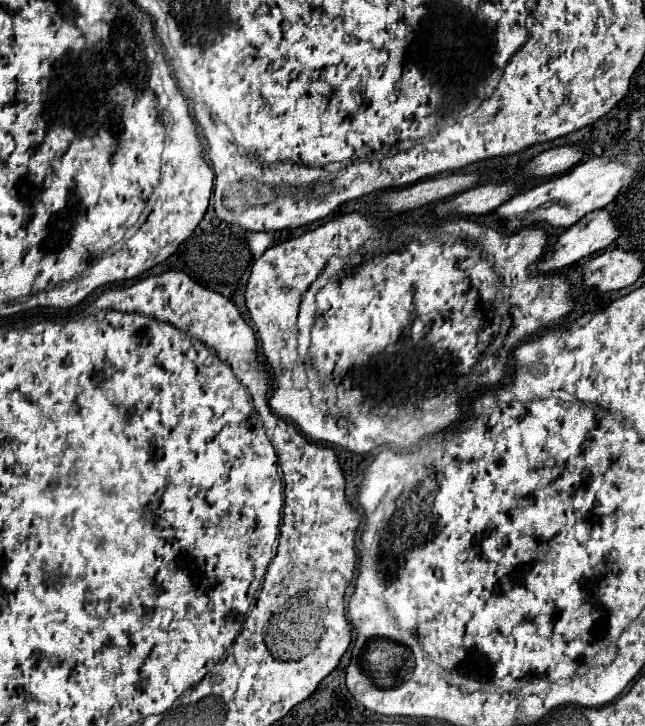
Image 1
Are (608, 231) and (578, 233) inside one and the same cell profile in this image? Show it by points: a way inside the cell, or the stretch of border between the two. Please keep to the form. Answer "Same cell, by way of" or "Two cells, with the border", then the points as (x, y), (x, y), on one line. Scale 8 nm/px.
Same cell, by way of (593, 233)

